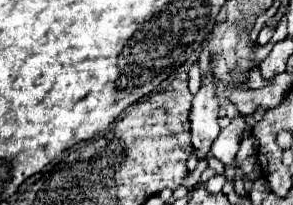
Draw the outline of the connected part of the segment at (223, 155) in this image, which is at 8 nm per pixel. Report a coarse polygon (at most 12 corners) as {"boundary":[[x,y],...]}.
{"boundary":[[235,117],[219,133],[211,155],[235,165],[245,119]]}

